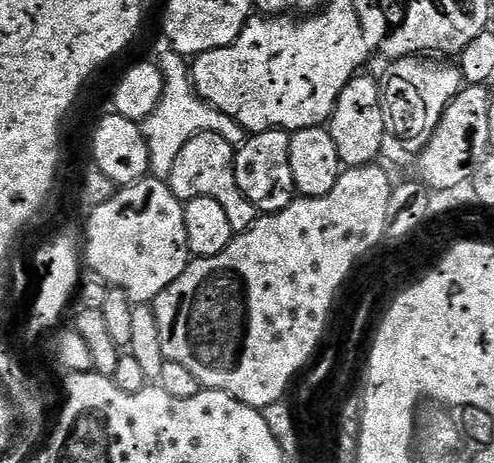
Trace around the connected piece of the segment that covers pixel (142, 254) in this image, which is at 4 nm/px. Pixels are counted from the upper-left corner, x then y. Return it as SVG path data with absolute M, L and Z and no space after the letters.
M152 177L119 187L110 200L92 208L87 215L88 243L82 246L87 269L109 282L109 287L124 291L133 304L151 303L186 265L184 203L176 199L163 177Z

